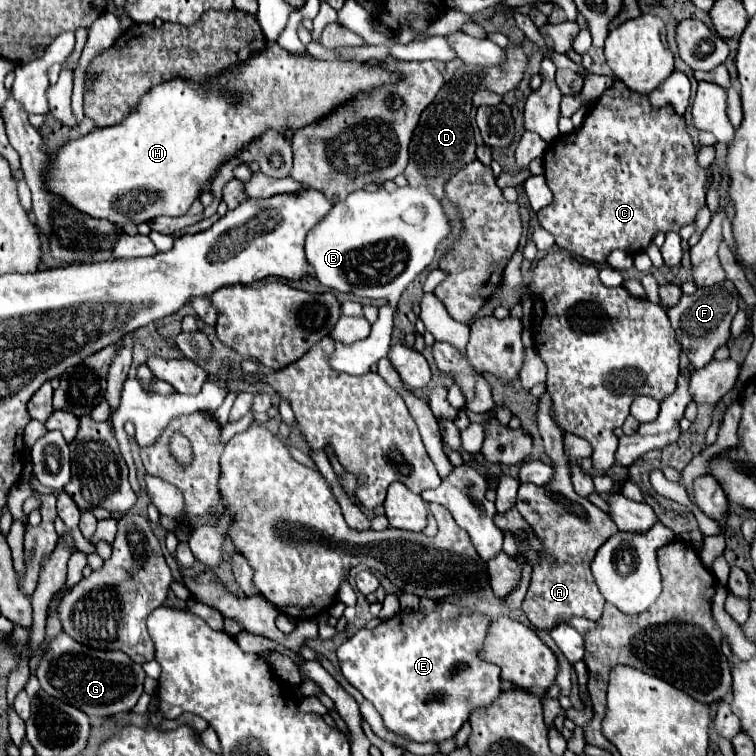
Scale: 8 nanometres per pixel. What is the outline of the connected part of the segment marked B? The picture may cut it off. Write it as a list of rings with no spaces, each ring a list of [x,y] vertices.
[[[410,185],[396,189],[392,193],[378,189],[374,193],[368,191],[354,191],[348,195],[344,203],[336,203],[326,217],[322,217],[316,227],[306,237],[304,253],[308,265],[312,267],[312,275],[324,287],[330,287],[340,293],[352,293],[362,299],[386,299],[388,303],[396,305],[402,291],[414,281],[432,261],[436,255],[436,247],[442,239],[450,237],[450,223],[444,217],[444,211],[436,197],[430,193],[428,187],[412,189]]]

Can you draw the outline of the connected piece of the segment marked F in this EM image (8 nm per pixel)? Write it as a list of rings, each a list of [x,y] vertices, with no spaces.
[[[722,283],[708,289],[698,289],[692,295],[682,295],[682,299],[668,309],[672,329],[676,331],[676,341],[686,353],[694,369],[706,367],[714,357],[714,351],[730,339],[730,323],[738,311],[738,291],[722,291]]]

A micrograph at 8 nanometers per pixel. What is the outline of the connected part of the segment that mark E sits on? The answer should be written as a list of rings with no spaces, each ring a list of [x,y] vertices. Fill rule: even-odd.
[[[438,603],[430,615],[398,613],[376,629],[360,629],[338,647],[346,681],[356,687],[384,721],[384,727],[412,741],[452,739],[468,713],[500,695],[500,669],[478,659],[490,617],[452,603]]]

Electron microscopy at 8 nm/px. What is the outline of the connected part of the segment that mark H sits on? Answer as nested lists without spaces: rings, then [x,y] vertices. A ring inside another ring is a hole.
[[[268,41],[266,49],[252,55],[252,61],[240,65],[218,81],[212,81],[212,89],[202,89],[186,79],[172,79],[162,85],[152,87],[144,93],[136,107],[120,121],[118,125],[94,129],[88,135],[82,135],[74,141],[62,145],[54,157],[50,157],[48,183],[46,189],[56,193],[66,203],[76,207],[80,213],[86,213],[94,219],[108,219],[118,227],[130,227],[138,223],[146,223],[154,217],[178,217],[188,211],[188,207],[198,199],[200,189],[206,181],[210,181],[218,167],[228,161],[236,151],[244,149],[260,131],[266,127],[276,127],[276,131],[286,133],[300,129],[312,121],[328,115],[336,105],[350,99],[358,91],[368,91],[384,83],[394,83],[398,77],[380,69],[374,63],[358,63],[358,61],[322,61],[290,55],[278,43]],[[222,91],[238,91],[242,93],[240,105],[230,105],[222,95]]]

